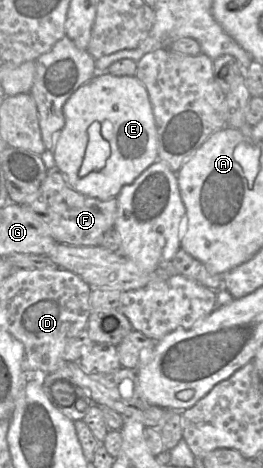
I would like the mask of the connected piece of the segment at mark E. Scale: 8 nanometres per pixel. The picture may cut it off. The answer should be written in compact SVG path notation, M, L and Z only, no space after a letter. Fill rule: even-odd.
M96 72L96 75L92 77L89 81L81 85L65 102L63 106L63 115L65 119L65 125L61 132L58 135L58 139L55 143L54 147L54 159L56 163L56 169L59 170L62 175L65 177L68 185L78 193L81 193L85 196L97 198L100 200L109 200L111 198L116 198L121 190L121 188L125 185L131 184L134 182L134 180L144 171L146 170L150 165L155 163L158 160L158 137L157 137L157 126L153 114L152 105L149 99L148 92L145 88L145 86L135 77L135 76L115 76L113 74L110 74L108 72ZM104 120L109 120L112 122L113 125L113 132L112 137L109 141L111 153L109 158L107 159L105 166L99 170L99 171L92 171L89 174L87 174L84 177L79 176L79 170L85 155L86 147L88 144L88 133L87 129L90 126L91 123L94 121L102 122Z

